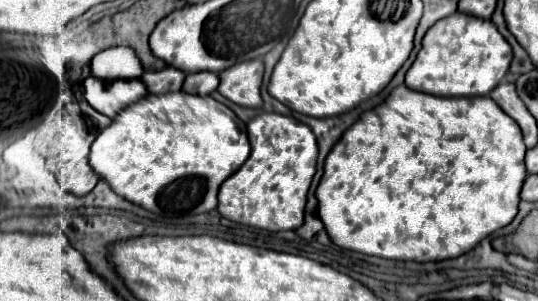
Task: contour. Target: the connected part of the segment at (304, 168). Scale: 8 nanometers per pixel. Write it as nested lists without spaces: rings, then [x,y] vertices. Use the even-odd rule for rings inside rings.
[[[259,114],[247,124],[251,156],[219,190],[219,214],[227,220],[271,232],[297,230],[303,224],[307,192],[317,172],[317,140],[307,124],[283,114]]]

